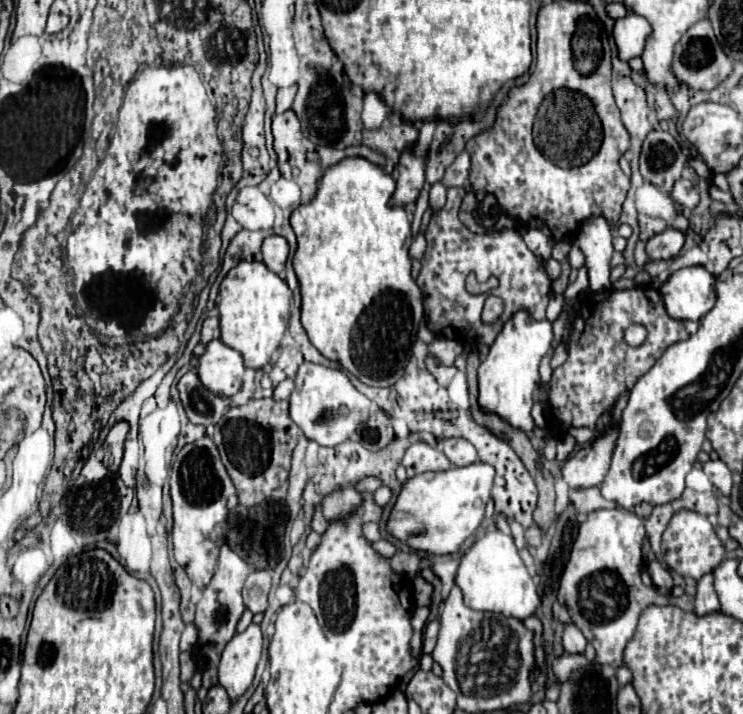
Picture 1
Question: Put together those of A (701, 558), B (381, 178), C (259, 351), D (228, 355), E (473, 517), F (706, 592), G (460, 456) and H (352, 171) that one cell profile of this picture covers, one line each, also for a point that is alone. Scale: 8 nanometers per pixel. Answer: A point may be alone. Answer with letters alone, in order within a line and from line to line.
A
B H
C
D
E
F
G

